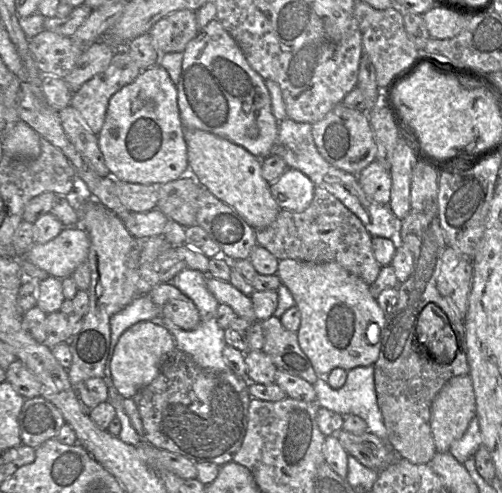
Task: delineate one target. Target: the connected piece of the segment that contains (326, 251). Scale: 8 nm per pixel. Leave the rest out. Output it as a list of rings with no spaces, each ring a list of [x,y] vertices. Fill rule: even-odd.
[[[315,186],[314,197],[306,210],[294,212],[281,209],[276,219],[268,227],[254,230],[257,244],[267,249],[278,260],[294,259],[310,263],[334,262],[368,285],[371,285],[377,279],[381,270],[381,265],[373,253],[373,237],[366,230],[361,220],[338,198],[320,186]]]

